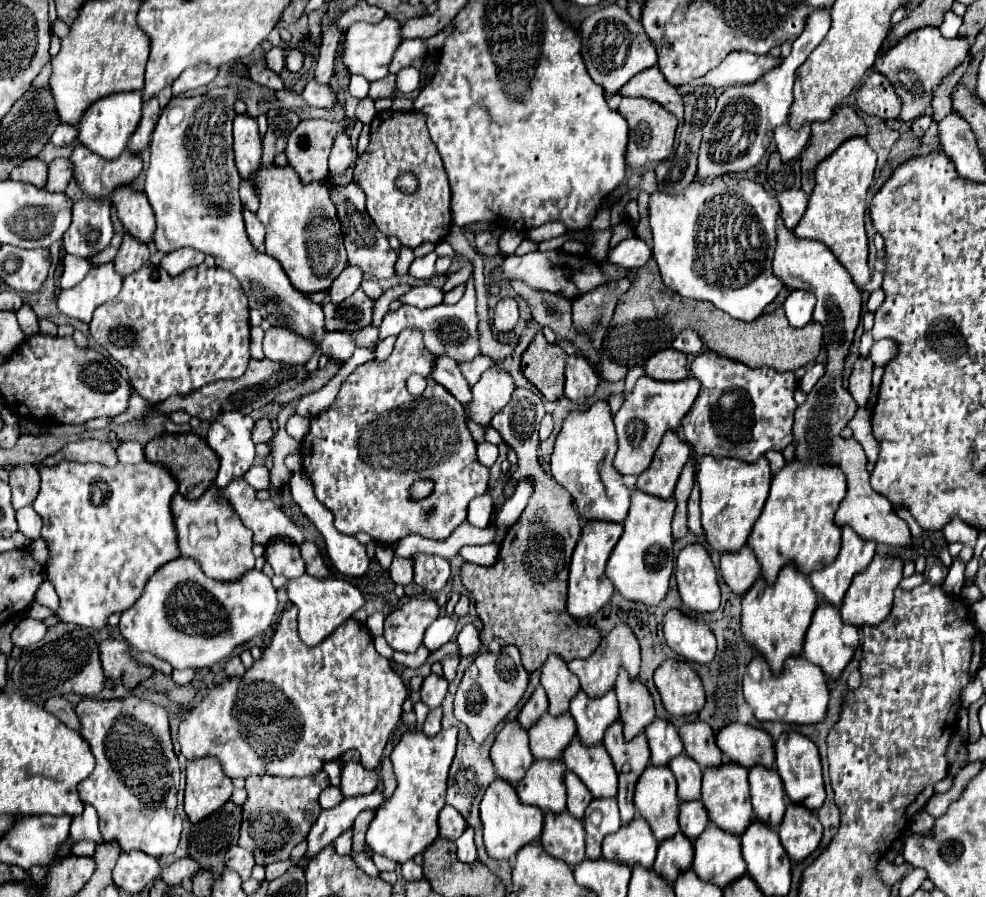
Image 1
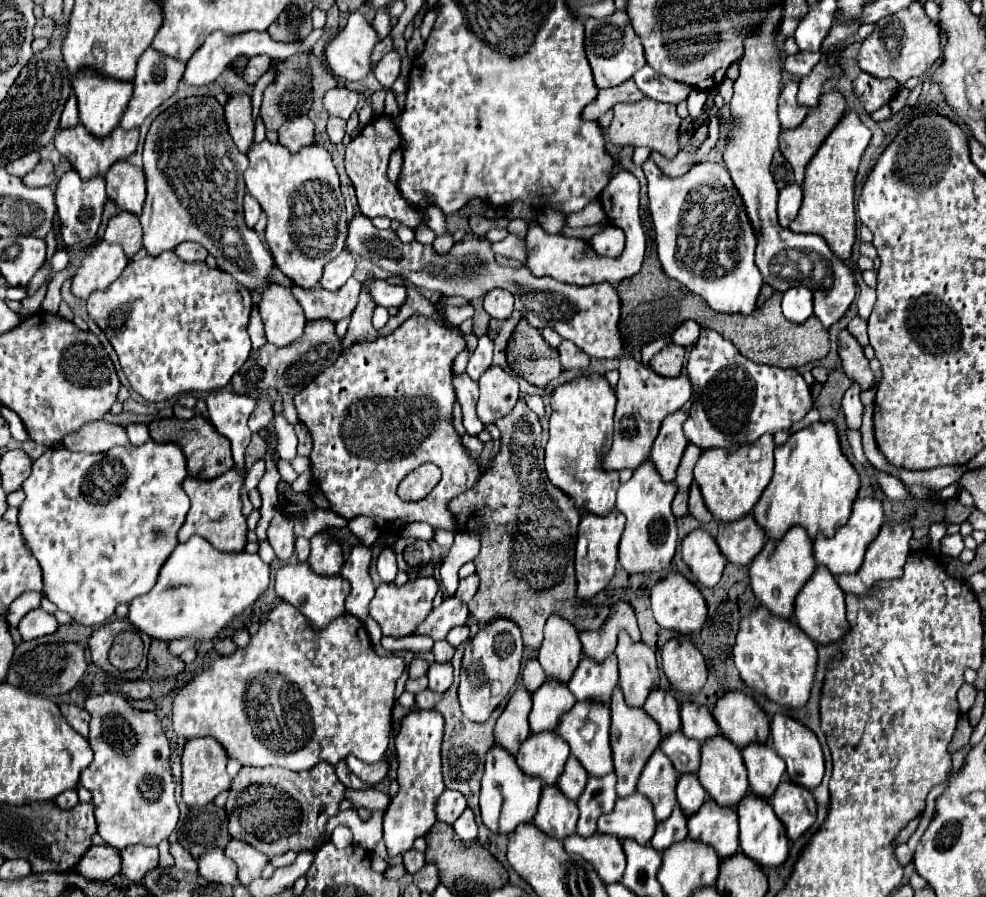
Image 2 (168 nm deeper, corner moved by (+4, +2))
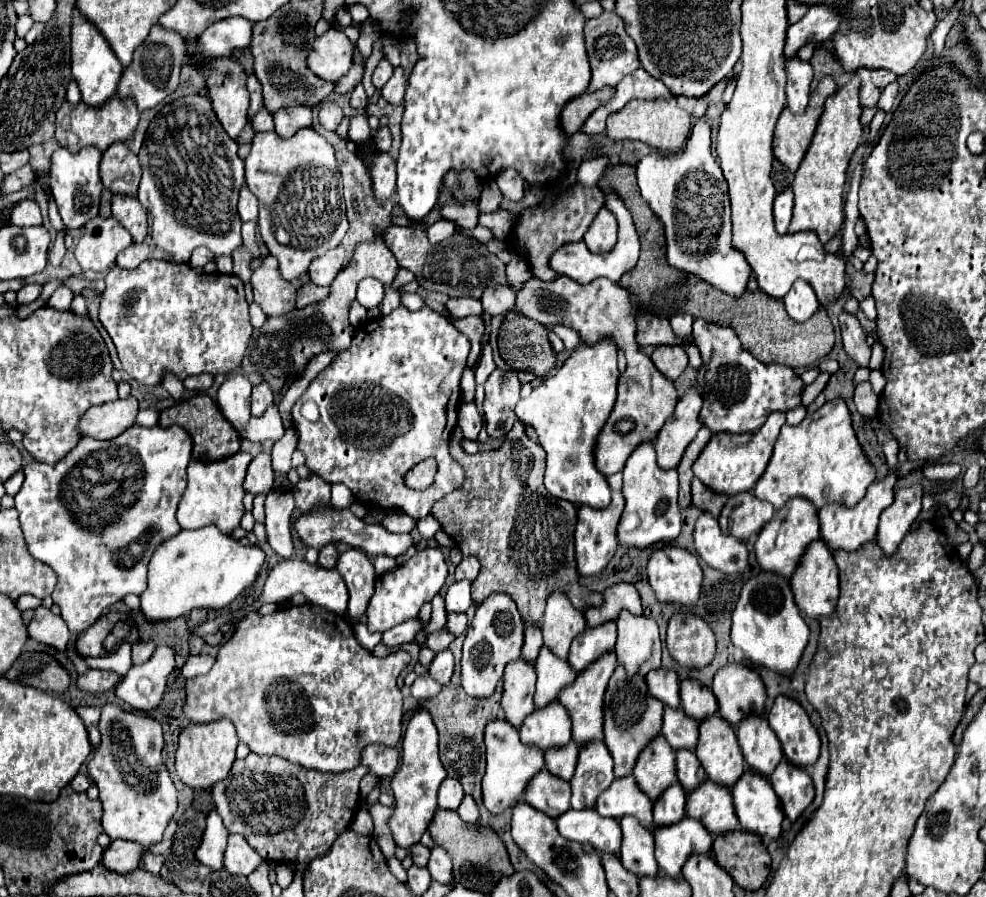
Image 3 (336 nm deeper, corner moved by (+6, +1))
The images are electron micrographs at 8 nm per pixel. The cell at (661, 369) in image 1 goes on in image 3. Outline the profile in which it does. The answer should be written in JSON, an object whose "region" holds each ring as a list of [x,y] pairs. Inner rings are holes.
{"region":[[[659,345],[655,347],[653,355],[651,355],[655,367],[671,381],[675,381],[683,369],[687,367],[687,355],[681,347],[667,347],[667,345]]]}

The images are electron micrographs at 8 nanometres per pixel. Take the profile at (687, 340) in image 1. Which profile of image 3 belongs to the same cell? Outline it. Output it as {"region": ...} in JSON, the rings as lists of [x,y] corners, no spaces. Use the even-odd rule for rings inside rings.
{"region":[[[675,315],[671,319],[671,329],[675,331],[677,337],[689,337],[691,335],[691,325],[693,325],[691,315]]]}

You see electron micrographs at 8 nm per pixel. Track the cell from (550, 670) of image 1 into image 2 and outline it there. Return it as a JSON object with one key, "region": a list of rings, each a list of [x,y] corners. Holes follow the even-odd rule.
{"region":[[[551,614],[545,624],[545,638],[537,650],[537,658],[547,676],[569,682],[579,660],[583,658],[577,628],[569,620]]]}

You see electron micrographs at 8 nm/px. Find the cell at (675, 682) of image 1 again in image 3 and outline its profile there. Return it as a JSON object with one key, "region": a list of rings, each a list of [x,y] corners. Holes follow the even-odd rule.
{"region":[[[691,613],[671,617],[665,643],[671,659],[685,669],[703,669],[715,655],[715,635],[711,627]]]}

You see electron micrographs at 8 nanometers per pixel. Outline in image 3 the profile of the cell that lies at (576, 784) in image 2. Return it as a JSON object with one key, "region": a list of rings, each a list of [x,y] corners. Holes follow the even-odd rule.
{"region":[[[569,741],[565,747],[551,749],[545,753],[545,767],[551,775],[571,781],[571,775],[575,773],[577,767],[577,759],[579,759],[579,747],[575,747],[575,743]]]}

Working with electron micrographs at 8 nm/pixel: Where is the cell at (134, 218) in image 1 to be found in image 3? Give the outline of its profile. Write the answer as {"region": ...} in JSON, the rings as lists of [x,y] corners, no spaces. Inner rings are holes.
{"region":[[[125,143],[111,145],[101,159],[101,181],[113,195],[135,197],[141,181],[141,165]]]}

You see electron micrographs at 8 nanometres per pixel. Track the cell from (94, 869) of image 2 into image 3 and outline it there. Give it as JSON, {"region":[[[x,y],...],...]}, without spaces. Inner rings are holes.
{"region":[[[111,841],[111,845],[103,851],[103,867],[115,873],[127,873],[139,867],[143,847],[127,841]]]}

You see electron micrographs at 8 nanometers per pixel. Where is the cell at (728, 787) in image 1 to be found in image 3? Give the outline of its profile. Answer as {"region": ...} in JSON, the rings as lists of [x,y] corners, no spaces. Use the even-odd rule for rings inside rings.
{"region":[[[719,715],[699,725],[699,743],[695,749],[709,781],[731,789],[745,773],[745,759],[735,739],[735,729]]]}

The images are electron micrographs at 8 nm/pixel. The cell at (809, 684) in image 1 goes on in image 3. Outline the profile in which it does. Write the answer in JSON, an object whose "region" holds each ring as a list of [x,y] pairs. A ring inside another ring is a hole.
{"region":[[[763,571],[751,577],[741,589],[731,619],[731,643],[743,651],[745,663],[765,667],[779,677],[791,677],[795,673],[809,641],[809,627],[793,601],[789,581]]]}

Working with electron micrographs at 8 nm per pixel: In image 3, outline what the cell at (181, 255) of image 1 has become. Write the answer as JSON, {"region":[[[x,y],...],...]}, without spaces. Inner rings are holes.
{"region":[[[199,247],[199,249],[195,249],[193,253],[191,253],[191,259],[189,259],[189,265],[191,267],[203,267],[207,261],[211,261],[213,259],[213,255],[211,255],[211,251],[207,249],[207,247]]]}

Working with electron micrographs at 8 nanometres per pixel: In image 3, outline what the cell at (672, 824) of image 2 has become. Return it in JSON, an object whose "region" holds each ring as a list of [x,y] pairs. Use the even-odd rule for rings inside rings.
{"region":[[[673,783],[667,789],[667,795],[661,795],[659,801],[653,805],[653,827],[667,827],[671,823],[679,823],[685,817],[685,791],[679,783]]]}

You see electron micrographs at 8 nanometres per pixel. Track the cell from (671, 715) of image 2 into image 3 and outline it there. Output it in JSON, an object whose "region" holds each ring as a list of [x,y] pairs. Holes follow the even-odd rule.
{"region":[[[657,669],[647,673],[647,687],[649,695],[659,699],[665,707],[679,709],[679,681],[675,671]]]}

